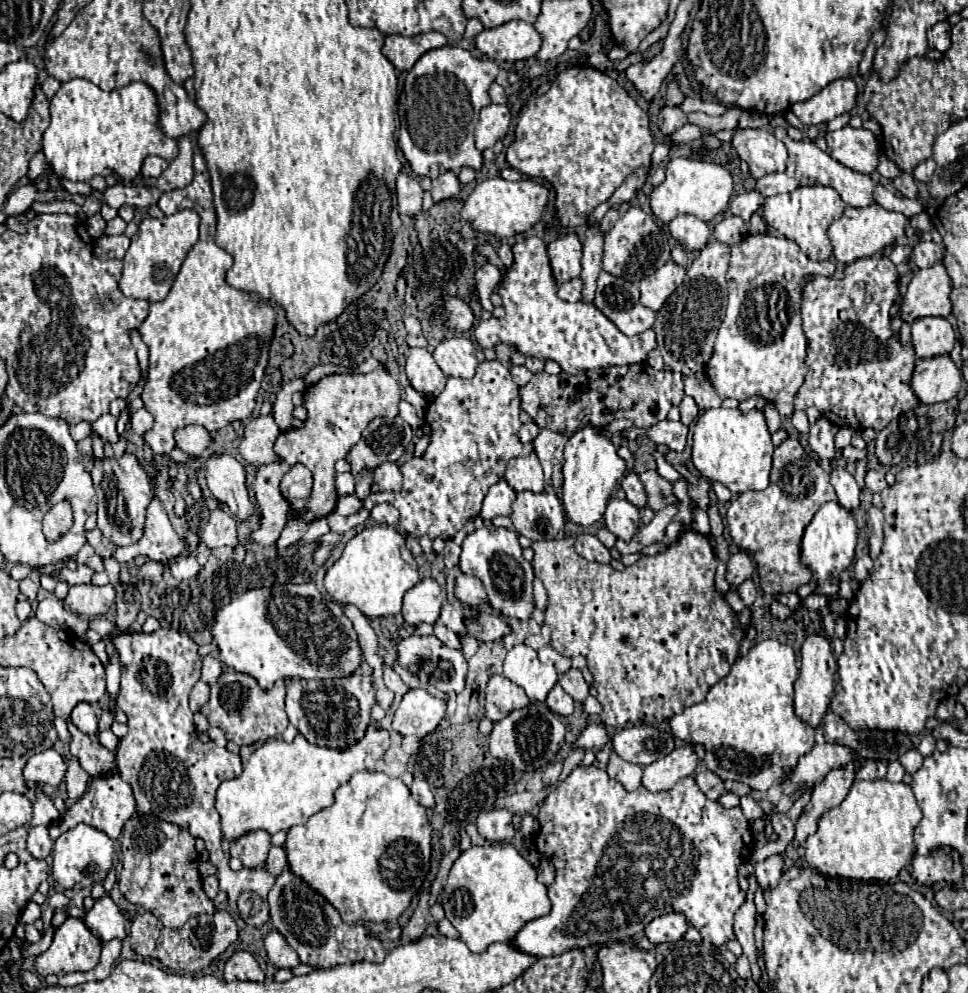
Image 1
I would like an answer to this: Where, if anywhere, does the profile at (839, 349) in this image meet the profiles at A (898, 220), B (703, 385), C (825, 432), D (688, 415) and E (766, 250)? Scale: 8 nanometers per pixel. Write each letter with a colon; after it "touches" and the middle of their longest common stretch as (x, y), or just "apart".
A: touches (865, 257)
B: apart
C: touches (830, 421)
D: apart
E: touches (804, 332)

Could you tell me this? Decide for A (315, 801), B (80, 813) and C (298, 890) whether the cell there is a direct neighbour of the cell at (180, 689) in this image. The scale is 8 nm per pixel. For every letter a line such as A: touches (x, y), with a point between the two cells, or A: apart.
A: touches (215, 800)
B: touches (130, 787)
C: touches (267, 899)

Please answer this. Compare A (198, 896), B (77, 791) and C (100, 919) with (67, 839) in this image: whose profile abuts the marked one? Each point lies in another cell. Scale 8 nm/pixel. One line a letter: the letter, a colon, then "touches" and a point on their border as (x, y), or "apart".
A: touches (118, 851)
B: apart
C: touches (107, 875)

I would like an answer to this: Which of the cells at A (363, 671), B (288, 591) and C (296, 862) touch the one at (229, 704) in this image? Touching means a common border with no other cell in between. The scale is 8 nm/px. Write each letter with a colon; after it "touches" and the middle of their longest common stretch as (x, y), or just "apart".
A: touches (284, 696)
B: touches (256, 679)
C: apart

